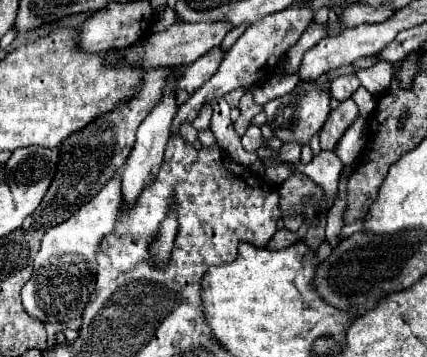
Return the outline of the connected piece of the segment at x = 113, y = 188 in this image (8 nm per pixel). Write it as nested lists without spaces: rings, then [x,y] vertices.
[[[111,179],[71,219],[67,219],[57,227],[51,227],[45,233],[41,249],[33,261],[31,279],[25,283],[21,291],[23,307],[25,311],[29,311],[31,317],[37,317],[43,323],[67,323],[83,315],[87,299],[95,291],[97,249],[103,237],[113,233],[119,217],[119,205],[121,205],[121,181]]]

